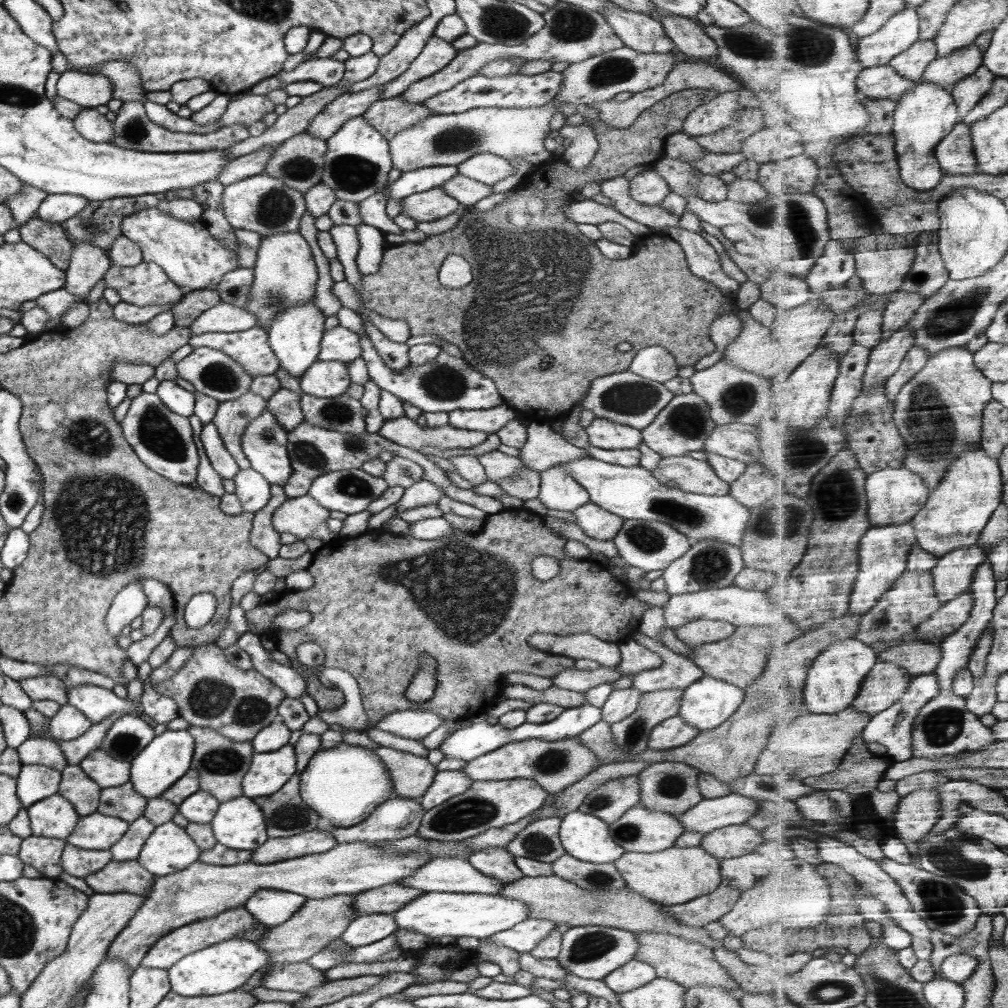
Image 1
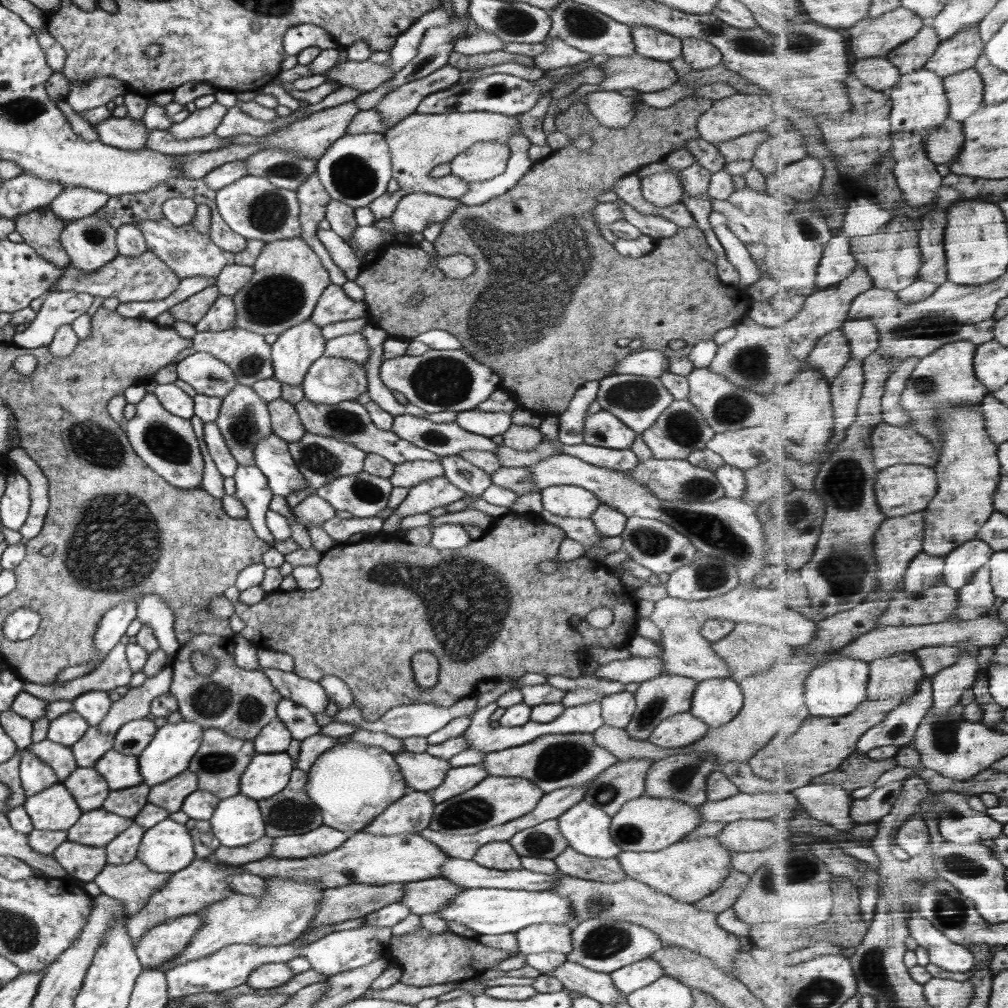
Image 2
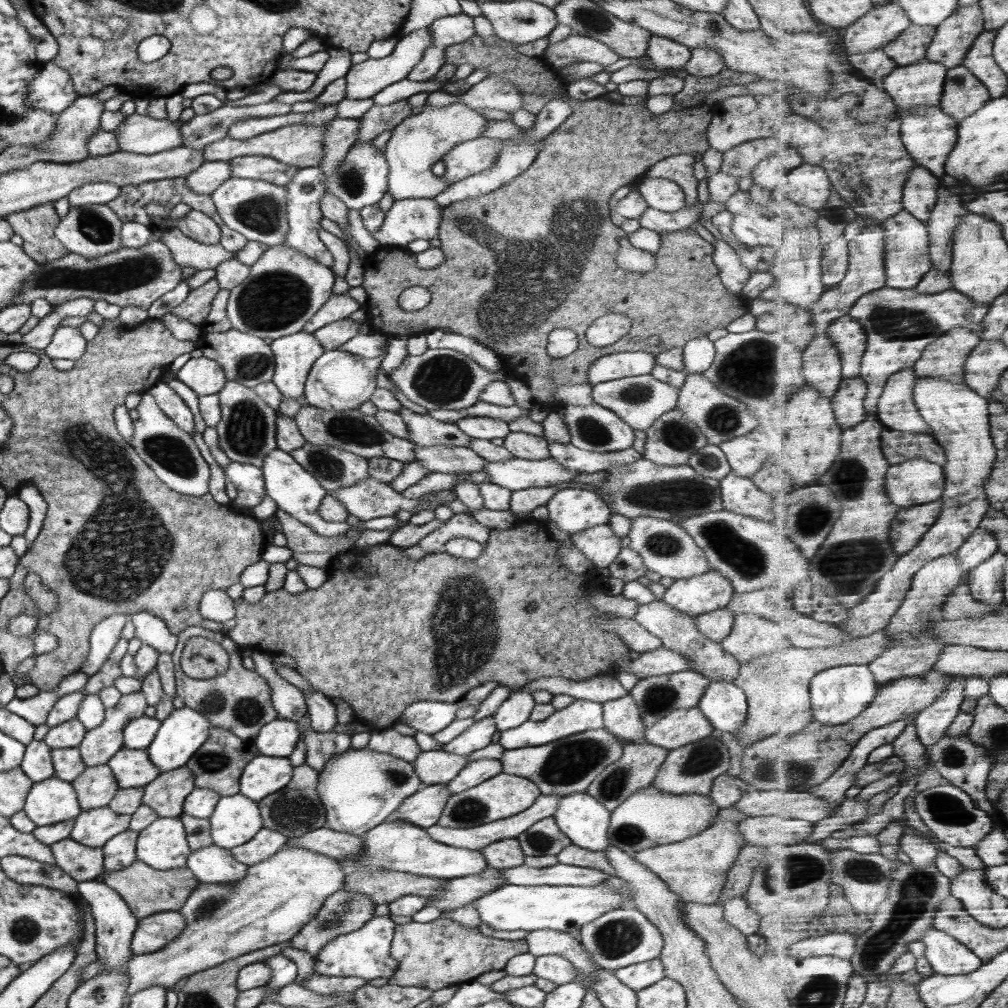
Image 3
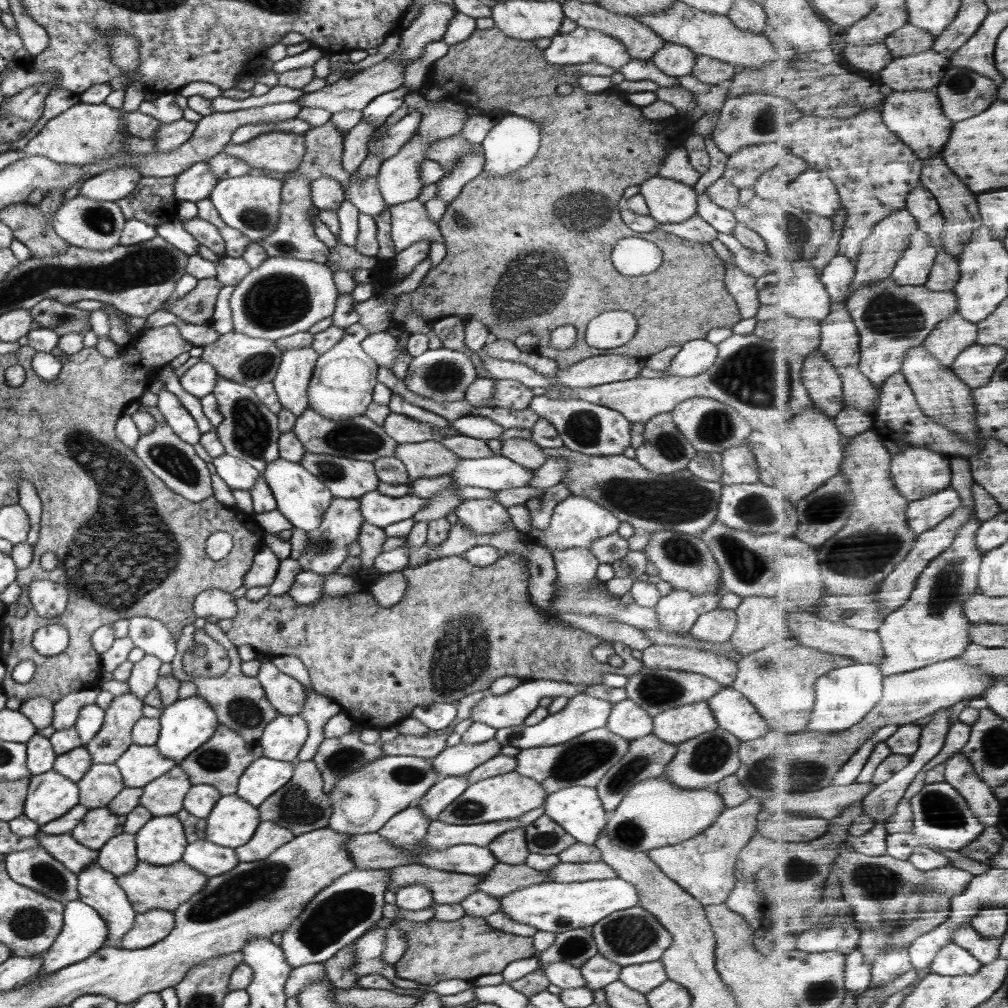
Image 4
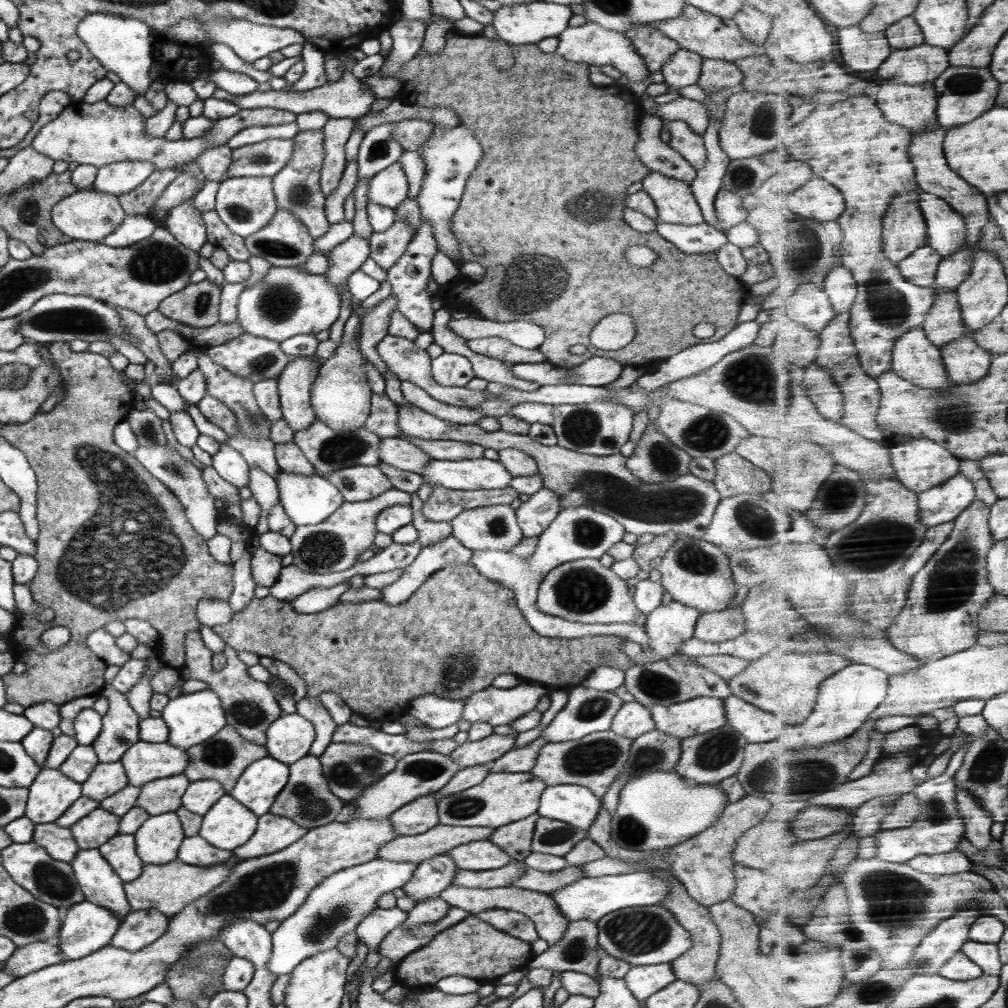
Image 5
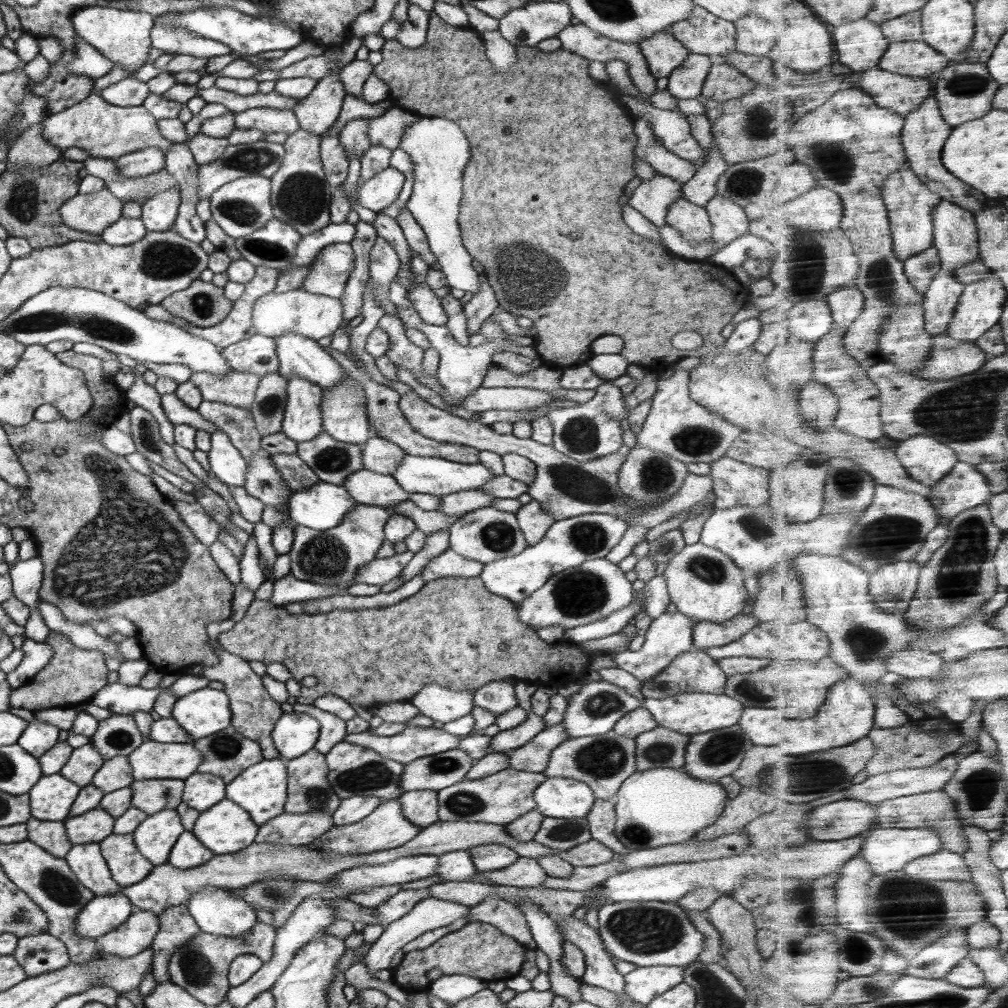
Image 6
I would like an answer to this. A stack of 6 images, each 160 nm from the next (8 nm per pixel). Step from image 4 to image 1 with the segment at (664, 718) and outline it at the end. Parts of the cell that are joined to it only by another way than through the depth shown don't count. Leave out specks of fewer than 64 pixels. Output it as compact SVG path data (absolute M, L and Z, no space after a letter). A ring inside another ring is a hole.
M678 715L659 722L649 734L647 746L654 750L666 750L684 746L699 730L686 724Z

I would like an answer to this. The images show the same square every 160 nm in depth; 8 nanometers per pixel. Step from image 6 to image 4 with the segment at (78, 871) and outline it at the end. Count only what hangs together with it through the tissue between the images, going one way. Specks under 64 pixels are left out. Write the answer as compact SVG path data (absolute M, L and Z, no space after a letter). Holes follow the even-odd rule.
M97 861L87 866L86 870L83 870L80 874L77 874L77 878L78 898L88 906L94 908L94 910L97 910L98 914L108 925L108 936L105 944L120 946L121 937L132 928L137 912L134 912L127 894L116 882L116 876L111 872L106 872Z

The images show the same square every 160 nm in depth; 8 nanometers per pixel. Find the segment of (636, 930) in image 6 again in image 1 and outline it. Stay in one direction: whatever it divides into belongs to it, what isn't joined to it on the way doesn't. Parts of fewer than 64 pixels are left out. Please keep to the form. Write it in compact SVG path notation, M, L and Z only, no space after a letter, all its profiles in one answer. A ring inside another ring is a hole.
M600 925L575 926L563 932L561 949L556 959L570 975L603 980L613 970L634 959L638 947L637 935L629 930Z

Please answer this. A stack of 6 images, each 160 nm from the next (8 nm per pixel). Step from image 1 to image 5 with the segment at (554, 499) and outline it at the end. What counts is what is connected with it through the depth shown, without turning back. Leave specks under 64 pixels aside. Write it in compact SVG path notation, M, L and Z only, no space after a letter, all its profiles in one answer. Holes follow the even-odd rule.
M587 506L563 508L548 525L548 528L538 537L536 551L532 553L532 556L524 556L524 559L522 559L512 552L484 550L482 552L473 552L472 565L484 578L500 584L506 590L512 590L517 607L522 612L526 623L534 632L544 638L572 639L613 635L626 637L628 640L646 645L650 642L650 639L646 636L645 628L636 626L634 623L582 624L563 621L558 617L540 613L536 606L538 588L550 570L554 570L556 566L566 564L566 562L582 560L582 558L599 560L610 550L610 546L622 541L625 532L626 530L621 522L595 508Z

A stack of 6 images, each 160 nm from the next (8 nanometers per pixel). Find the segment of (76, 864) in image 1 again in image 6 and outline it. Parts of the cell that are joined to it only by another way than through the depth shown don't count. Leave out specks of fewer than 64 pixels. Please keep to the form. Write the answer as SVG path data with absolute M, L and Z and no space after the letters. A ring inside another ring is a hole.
M31 817L25 823L27 840L41 846L48 854L64 859L72 848L73 844L68 840L64 821L45 821Z

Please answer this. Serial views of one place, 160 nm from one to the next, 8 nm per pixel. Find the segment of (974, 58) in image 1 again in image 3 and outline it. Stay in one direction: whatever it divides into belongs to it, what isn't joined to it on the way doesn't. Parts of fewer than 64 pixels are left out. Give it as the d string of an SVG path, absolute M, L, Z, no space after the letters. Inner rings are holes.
M981 4L960 8L938 27L927 60L940 62L950 69L964 65L968 53L984 31L985 16Z

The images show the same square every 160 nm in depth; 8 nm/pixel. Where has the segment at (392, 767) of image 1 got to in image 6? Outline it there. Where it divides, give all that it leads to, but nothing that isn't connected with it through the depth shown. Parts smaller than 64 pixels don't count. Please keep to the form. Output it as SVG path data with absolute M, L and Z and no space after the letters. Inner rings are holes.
M530 712L530 722L523 722L520 726L494 735L490 741L489 752L507 753L509 750L520 748L545 728L543 717Z

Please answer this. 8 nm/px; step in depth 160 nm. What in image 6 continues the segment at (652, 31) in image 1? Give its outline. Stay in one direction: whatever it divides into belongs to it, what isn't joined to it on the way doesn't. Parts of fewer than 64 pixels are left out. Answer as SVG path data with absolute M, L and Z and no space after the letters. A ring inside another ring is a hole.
M690 53L678 69L668 75L667 92L676 100L697 99L714 61L705 54Z

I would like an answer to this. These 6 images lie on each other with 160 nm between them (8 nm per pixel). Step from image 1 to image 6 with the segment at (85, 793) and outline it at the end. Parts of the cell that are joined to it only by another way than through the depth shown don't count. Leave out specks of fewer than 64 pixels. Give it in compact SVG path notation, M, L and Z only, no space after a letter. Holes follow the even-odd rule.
M116 756L106 760L94 773L92 784L104 793L130 787L133 779L132 767L127 756Z

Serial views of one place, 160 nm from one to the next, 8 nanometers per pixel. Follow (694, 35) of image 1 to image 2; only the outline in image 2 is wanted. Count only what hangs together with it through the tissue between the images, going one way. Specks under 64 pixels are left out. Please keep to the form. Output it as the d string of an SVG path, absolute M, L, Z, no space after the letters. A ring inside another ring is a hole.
M683 38L682 55L692 71L699 72L716 66L723 56L721 52L709 42L697 38Z

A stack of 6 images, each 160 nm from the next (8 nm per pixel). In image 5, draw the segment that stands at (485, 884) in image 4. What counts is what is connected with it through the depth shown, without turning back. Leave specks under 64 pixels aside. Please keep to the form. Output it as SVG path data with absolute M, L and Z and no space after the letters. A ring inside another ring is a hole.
M524 865L523 868L525 868L524 874L510 885L542 893L554 892L563 886L568 886L571 882L576 882L579 878L588 877L583 874L581 868L574 865L568 865L554 872L541 871L528 865Z

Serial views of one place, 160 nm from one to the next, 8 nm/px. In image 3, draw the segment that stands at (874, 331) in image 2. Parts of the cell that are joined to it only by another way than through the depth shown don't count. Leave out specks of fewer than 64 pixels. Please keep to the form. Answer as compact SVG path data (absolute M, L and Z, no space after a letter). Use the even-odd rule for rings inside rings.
M846 315L839 318L830 327L828 333L840 349L844 363L844 380L862 377L862 365L869 341L864 325L850 315Z

